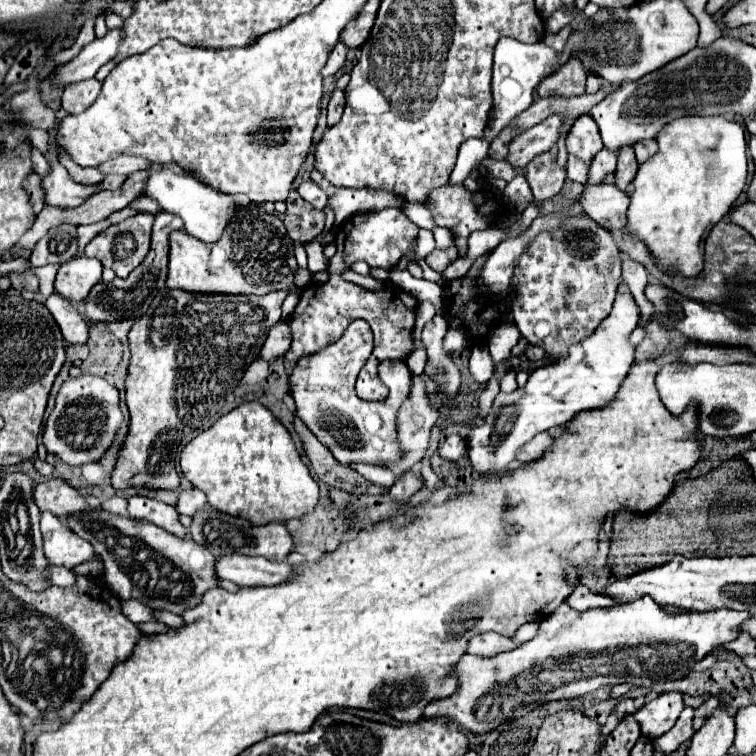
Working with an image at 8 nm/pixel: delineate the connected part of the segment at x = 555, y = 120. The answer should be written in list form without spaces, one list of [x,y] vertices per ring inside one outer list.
[[[558,114],[548,116],[544,122],[516,136],[508,146],[508,156],[504,158],[514,170],[524,168],[534,156],[548,152],[554,142],[558,142],[558,128],[562,126],[562,118]]]

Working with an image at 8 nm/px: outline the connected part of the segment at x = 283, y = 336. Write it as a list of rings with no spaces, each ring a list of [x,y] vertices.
[[[278,322],[276,326],[270,328],[268,338],[266,338],[266,342],[264,342],[258,358],[266,360],[266,362],[272,362],[274,358],[284,356],[286,350],[290,348],[290,340],[292,340],[292,336],[290,336],[288,324],[286,322]]]

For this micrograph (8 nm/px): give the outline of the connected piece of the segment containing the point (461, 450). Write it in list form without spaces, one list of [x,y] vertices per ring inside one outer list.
[[[450,434],[442,440],[440,448],[438,448],[438,454],[448,460],[448,462],[456,462],[460,460],[464,454],[466,454],[466,442],[460,434]]]

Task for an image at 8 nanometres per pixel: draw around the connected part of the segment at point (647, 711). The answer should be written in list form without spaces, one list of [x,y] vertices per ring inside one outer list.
[[[666,692],[666,694],[658,694],[652,700],[648,700],[634,714],[634,718],[638,720],[644,736],[658,738],[674,726],[674,722],[678,720],[682,710],[684,710],[682,694],[680,692]]]

